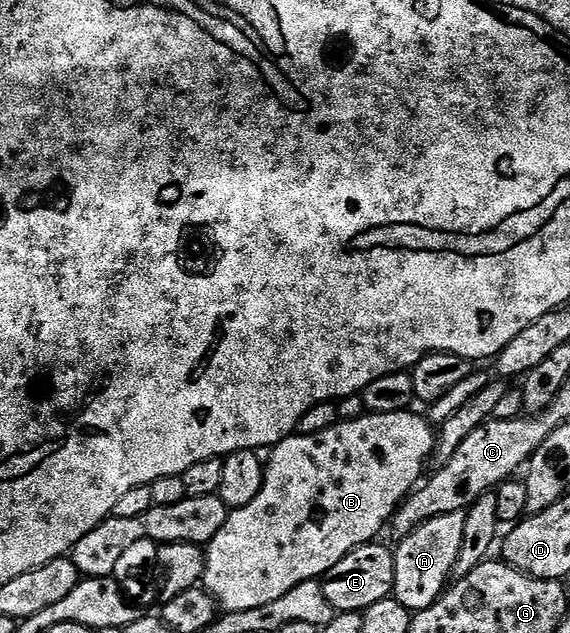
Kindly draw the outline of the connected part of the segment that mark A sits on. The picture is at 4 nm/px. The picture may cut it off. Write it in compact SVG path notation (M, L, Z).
M465 511L431 517L431 521L419 525L407 538L396 544L398 547L395 547L393 557L395 561L393 595L409 612L416 613L427 609L445 594L447 584L453 575L453 566L459 557L459 549L463 545L464 520Z

